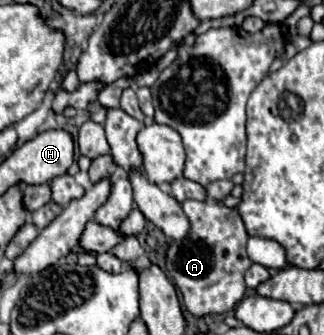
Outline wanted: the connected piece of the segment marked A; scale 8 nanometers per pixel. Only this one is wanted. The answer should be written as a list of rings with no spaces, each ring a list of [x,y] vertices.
[[[184,201],[184,215],[190,221],[190,231],[180,241],[168,241],[166,269],[182,293],[182,301],[194,317],[226,313],[246,293],[244,273],[252,265],[246,253],[248,233],[236,209],[210,201]]]

